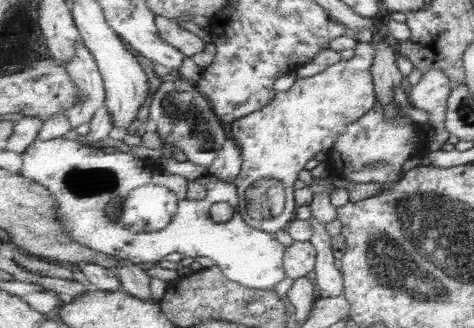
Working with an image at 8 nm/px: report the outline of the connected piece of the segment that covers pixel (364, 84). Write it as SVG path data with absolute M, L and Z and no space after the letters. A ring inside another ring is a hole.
M359 41L353 58L340 60L315 75L297 79L291 90L276 94L272 102L260 111L228 124L229 134L235 137L243 156L242 172L236 180L238 210L249 226L275 234L287 229L288 224L296 218L299 206L296 203L295 183L299 180L299 172L319 152L329 153L337 143L337 137L369 114L378 102L372 75L376 56L375 44ZM259 178L275 178L285 186L285 208L278 217L256 220L246 213L244 192Z

